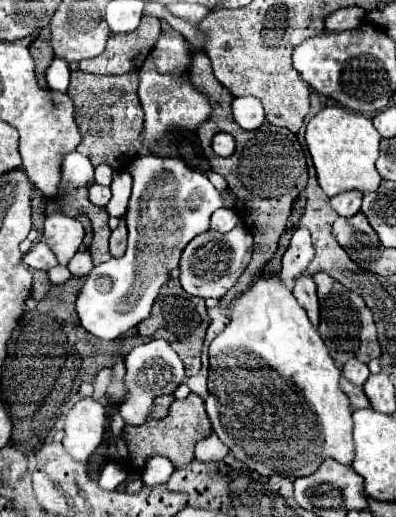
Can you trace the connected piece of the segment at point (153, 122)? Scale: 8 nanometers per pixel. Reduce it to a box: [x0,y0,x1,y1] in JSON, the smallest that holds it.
[138,56,212,156]

